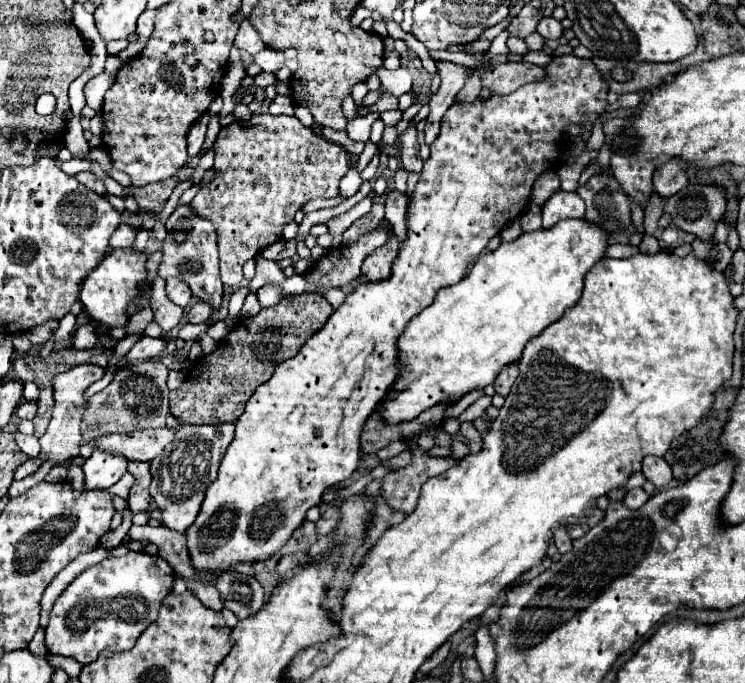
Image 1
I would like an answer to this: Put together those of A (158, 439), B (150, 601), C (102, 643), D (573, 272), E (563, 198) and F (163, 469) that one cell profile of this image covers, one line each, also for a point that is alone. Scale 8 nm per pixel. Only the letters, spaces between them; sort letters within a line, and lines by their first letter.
A
B C
D
E
F

